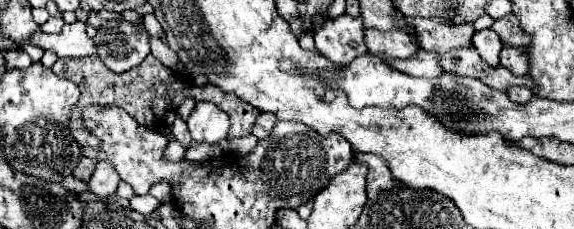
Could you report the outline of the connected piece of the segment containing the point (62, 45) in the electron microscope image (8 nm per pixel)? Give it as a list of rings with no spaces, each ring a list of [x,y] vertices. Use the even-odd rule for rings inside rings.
[[[82,21],[66,23],[58,37],[46,37],[46,33],[34,33],[30,43],[54,51],[58,57],[86,57],[94,55],[96,47],[86,35],[86,25]]]

